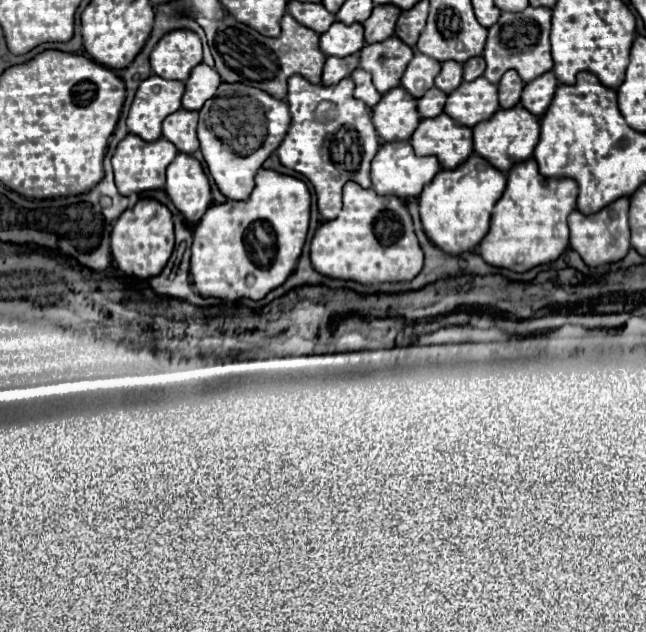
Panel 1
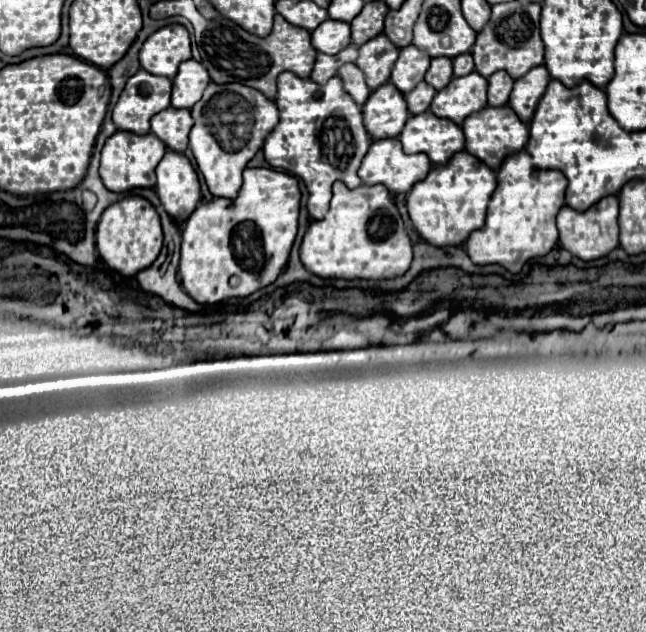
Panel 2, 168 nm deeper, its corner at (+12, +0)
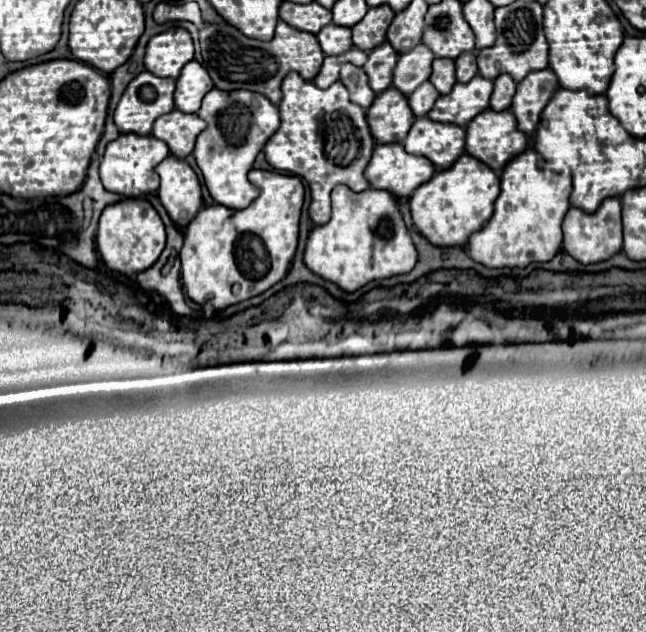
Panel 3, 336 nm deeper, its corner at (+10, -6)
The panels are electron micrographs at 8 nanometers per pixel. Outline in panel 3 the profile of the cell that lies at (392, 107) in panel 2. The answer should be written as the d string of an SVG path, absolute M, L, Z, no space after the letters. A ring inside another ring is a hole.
M394 86L376 96L372 106L368 108L366 118L370 124L370 132L378 144L402 142L416 120L406 96Z

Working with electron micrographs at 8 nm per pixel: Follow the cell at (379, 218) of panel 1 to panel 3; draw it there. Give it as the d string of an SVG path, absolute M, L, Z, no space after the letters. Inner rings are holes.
M344 184L332 190L330 222L312 228L304 250L304 264L344 292L356 292L370 280L406 274L416 266L416 260L418 252L402 220L396 198L388 190L368 188L364 192L352 192Z

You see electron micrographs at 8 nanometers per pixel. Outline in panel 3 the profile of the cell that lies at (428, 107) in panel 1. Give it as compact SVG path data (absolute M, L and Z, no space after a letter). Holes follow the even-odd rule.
M426 80L424 84L420 84L410 96L408 96L408 104L410 104L410 108L412 108L412 112L416 114L416 116L426 116L430 110L432 110L432 106L434 106L434 102L438 100L438 90Z

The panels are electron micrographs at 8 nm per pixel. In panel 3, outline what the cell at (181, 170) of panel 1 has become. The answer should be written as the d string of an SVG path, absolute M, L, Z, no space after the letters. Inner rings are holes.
M176 156L164 158L156 166L156 172L160 176L158 198L162 206L180 228L186 228L202 206L202 192L196 172L186 160Z

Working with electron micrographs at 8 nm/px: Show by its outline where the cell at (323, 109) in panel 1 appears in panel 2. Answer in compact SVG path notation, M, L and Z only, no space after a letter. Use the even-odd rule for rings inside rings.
M282 72L278 76L278 94L276 94L276 106L280 110L280 122L278 126L270 132L270 136L264 142L264 156L266 162L272 168L286 170L288 174L294 174L304 180L310 200L308 200L308 212L314 220L322 220L324 214L328 212L328 204L332 198L332 184L336 180L342 180L346 186L356 188L362 184L358 178L358 168L368 152L370 146L370 136L362 126L362 112L360 106L348 96L342 88L342 80L338 76L330 78L326 84L316 84L310 78L298 78L292 72ZM330 116L340 116L346 120L348 130L352 132L352 142L354 142L354 152L348 156L344 166L332 166L328 158L322 154L322 142L320 142L320 130L326 118Z

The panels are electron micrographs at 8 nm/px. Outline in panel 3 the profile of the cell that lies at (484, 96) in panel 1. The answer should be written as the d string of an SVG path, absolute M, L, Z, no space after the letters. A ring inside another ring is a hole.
M476 74L470 82L456 82L450 94L444 94L436 100L434 108L428 112L430 120L450 122L458 126L466 126L476 114L488 108L490 94L494 90L494 82Z

